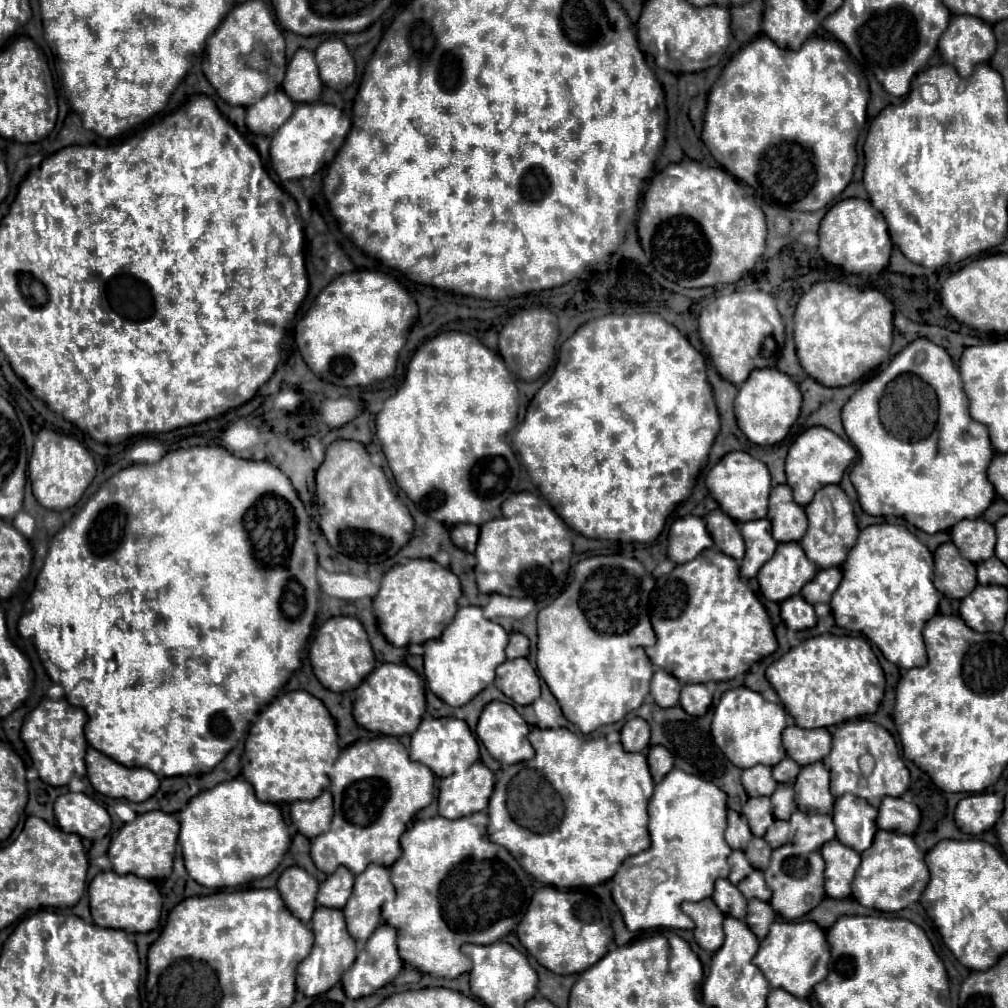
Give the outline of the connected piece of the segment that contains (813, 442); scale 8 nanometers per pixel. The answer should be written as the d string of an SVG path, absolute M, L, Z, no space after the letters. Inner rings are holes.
M815 426L805 430L789 448L789 454L785 459L785 474L787 484L793 490L793 498L797 504L807 506L813 498L813 494L819 490L819 486L827 486L827 484L839 484L843 478L843 472L847 470L847 466L855 460L857 452L855 448L841 440L837 434L833 434L831 430L823 428L823 426Z

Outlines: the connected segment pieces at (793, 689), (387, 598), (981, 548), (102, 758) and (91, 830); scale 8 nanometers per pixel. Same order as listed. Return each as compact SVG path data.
M821 634L803 640L799 646L791 648L785 656L773 662L767 668L767 680L775 688L779 700L787 708L787 712L795 718L795 724L801 728L829 728L841 724L845 720L853 720L857 716L873 714L883 700L885 692L885 676L879 666L877 656L873 654L869 642L863 636L833 636Z
M409 560L407 564L393 566L381 580L381 590L373 598L373 612L383 636L393 646L423 644L439 634L453 622L457 600L461 598L459 578L435 560Z
M981 518L957 522L951 528L951 540L973 564L991 558L995 552L995 528Z
M95 748L87 750L85 764L91 786L109 798L143 802L159 788L159 778L147 768L127 768Z
M67 792L55 800L55 820L63 832L101 840L111 830L111 818L103 806L83 792Z

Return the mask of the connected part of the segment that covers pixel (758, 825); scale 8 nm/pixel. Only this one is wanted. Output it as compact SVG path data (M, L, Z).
M749 798L749 802L743 808L743 816L747 818L751 832L755 836L763 836L775 820L773 812L771 812L769 798Z

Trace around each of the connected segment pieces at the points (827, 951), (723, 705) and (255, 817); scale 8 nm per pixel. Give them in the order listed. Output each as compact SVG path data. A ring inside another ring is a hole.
M795 920L795 922L773 922L767 938L761 942L759 952L753 962L769 980L771 988L787 990L797 998L807 998L817 982L823 978L823 970L831 958L831 948L825 938L825 930L819 928L817 922L811 920ZM821 972L821 974L817 974Z
M747 686L727 690L713 714L711 734L719 750L737 766L751 768L757 764L775 766L785 758L785 750L781 744L781 732L787 724L787 712L781 704L763 700L763 696Z
M245 778L221 782L191 798L179 812L179 844L189 876L207 888L236 888L271 874L291 844L275 804L259 802Z

